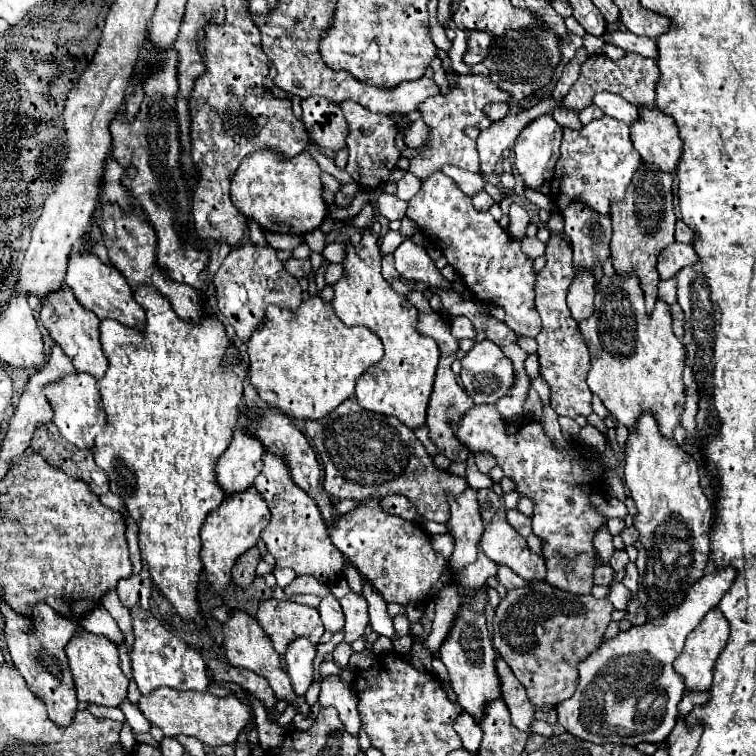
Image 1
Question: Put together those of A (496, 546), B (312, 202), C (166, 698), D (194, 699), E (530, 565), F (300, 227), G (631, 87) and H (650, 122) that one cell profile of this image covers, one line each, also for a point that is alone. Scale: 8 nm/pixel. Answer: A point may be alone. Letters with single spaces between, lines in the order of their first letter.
A E
B F
C D
G
H

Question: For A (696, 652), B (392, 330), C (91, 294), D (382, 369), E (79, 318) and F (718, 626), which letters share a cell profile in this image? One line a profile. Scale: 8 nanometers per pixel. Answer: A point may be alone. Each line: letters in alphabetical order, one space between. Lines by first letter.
A F
B D
C
E

